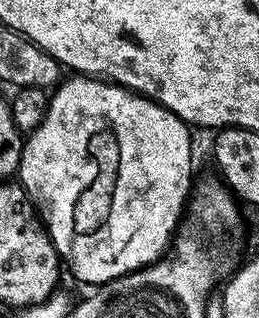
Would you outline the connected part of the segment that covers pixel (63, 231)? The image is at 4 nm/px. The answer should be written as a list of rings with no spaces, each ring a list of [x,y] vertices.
[[[70,74],[62,78],[55,90],[48,96],[45,116],[34,131],[28,132],[21,149],[21,166],[19,168],[19,182],[25,188],[26,195],[33,201],[49,233],[49,240],[55,245],[57,254],[64,266],[81,283],[100,285],[109,283],[150,263],[156,263],[166,254],[171,240],[174,238],[173,230],[177,227],[177,218],[181,215],[181,206],[185,199],[190,198],[193,179],[193,139],[189,136],[190,124],[184,123],[175,113],[171,113],[163,104],[130,91],[128,87],[121,87],[118,83],[110,83],[101,77]]]

